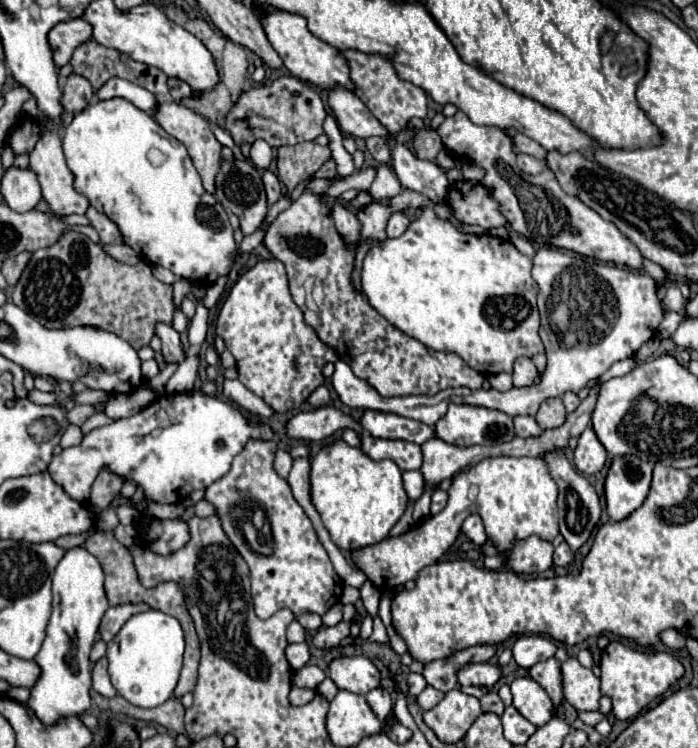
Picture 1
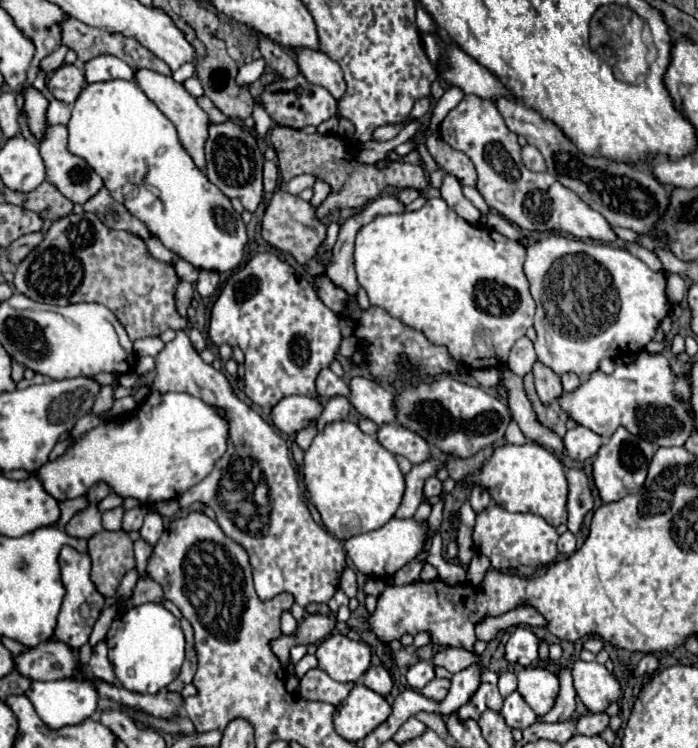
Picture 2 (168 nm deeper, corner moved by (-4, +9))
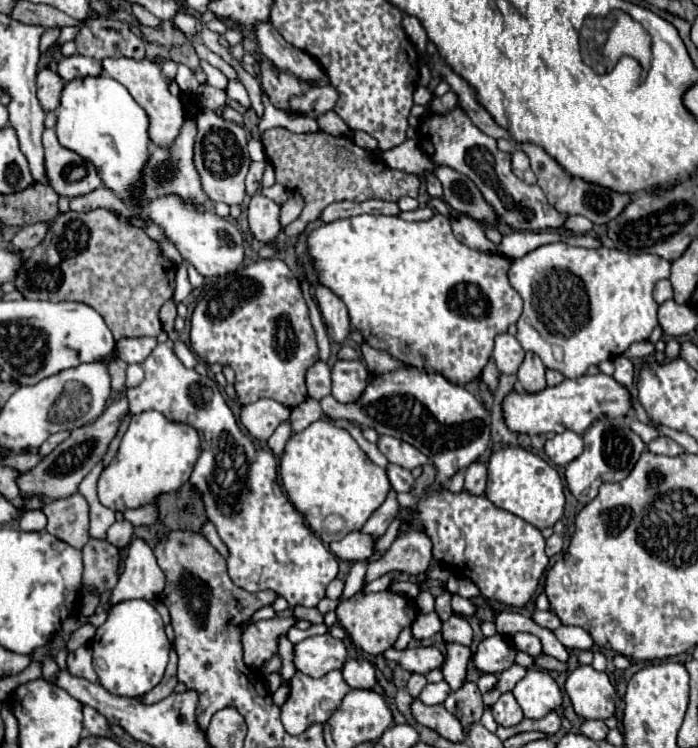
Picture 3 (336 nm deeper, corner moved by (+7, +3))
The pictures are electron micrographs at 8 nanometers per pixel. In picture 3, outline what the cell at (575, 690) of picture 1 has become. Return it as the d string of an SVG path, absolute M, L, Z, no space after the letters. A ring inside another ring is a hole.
M581 665L569 673L565 691L575 713L583 719L607 719L615 713L615 687L607 673L595 671L591 665Z

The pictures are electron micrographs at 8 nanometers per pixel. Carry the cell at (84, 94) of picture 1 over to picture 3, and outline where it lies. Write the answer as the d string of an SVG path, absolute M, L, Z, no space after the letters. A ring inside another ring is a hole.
M41 69L37 73L37 97L45 111L55 111L59 107L63 87L65 81L61 81L61 77L57 77L51 69Z

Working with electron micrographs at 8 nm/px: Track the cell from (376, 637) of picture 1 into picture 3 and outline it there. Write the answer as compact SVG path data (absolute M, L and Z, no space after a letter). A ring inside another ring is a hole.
M391 647L383 653L383 657L399 661L403 669L419 675L427 675L433 669L441 669L445 661L437 647L417 647L417 649L403 649L403 651L397 651Z

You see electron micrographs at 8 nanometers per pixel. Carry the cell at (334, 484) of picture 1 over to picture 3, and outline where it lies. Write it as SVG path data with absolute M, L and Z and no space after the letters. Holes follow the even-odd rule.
M323 419L291 435L281 457L281 481L295 509L303 513L325 545L361 529L391 489L387 473L365 457L357 441L345 429Z

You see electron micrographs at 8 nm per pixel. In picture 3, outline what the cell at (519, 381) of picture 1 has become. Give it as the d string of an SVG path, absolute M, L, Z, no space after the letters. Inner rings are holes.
M503 333L495 339L495 351L493 351L493 361L497 363L497 369L505 375L513 375L517 373L521 361L525 357L525 351L521 349L519 341L509 335L509 333Z

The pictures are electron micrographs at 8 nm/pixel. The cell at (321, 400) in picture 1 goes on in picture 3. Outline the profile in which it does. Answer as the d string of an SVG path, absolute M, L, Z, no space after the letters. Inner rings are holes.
M317 361L307 371L307 393L315 401L321 401L321 397L331 395L331 371L329 371L327 363Z

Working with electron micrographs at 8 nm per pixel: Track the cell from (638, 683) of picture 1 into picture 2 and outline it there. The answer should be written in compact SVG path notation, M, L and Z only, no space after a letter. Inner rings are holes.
M644 655L634 669L634 675L638 675L638 677L640 675L652 675L656 669L658 669L658 659L654 655Z

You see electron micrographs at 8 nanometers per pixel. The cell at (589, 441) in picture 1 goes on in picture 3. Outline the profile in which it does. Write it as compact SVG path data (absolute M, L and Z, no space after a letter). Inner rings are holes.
M573 431L553 435L545 443L545 453L555 465L569 465L569 461L581 455L581 449L583 449L583 437Z

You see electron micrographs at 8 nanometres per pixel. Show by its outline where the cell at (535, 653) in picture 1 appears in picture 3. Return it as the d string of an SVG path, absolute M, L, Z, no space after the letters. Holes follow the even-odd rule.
M503 635L487 637L479 643L477 653L473 655L473 663L481 673L501 673L503 669L509 669L515 665L517 647L513 639L507 639Z

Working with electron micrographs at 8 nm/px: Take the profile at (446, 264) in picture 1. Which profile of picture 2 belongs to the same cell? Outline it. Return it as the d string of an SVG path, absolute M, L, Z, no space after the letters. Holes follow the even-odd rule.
M428 199L428 203L418 209L418 211L406 211L406 213L398 213L398 215L376 215L368 225L362 225L360 231L356 233L356 241L354 241L354 269L358 275L358 283L366 289L370 305L384 309L388 315L400 319L404 325L412 327L414 331L420 331L426 335L426 339L434 345L446 347L450 357L456 359L458 363L462 363L466 369L490 369L490 367L500 367L508 361L508 353L512 349L512 343L516 343L516 339L526 335L526 329L532 327L532 319L534 319L534 299L530 295L528 289L528 279L522 271L526 259L526 247L518 241L506 239L504 235L496 233L492 227L488 225L470 225L468 221L460 219L460 215L444 201L444 199Z

